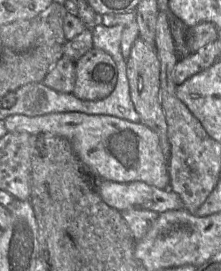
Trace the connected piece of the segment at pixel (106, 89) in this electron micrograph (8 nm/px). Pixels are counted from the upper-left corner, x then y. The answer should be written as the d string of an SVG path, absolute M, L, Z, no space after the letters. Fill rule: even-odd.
M93 47L76 62L72 93L81 100L100 100L113 91L117 78L117 66L112 56Z

